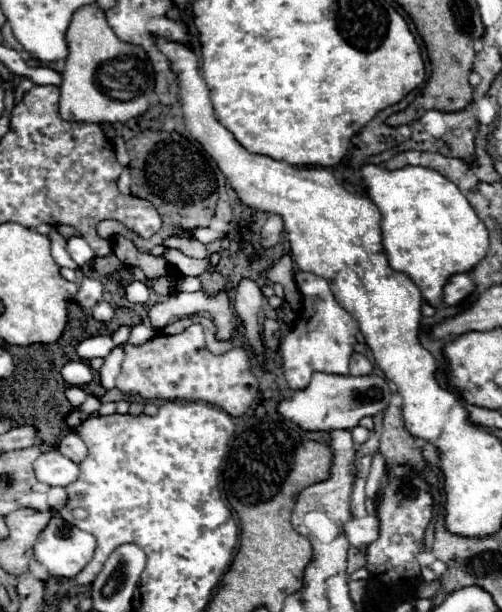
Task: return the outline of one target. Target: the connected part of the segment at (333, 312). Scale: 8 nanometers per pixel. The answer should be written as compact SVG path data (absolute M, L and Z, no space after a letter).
M298 272L294 278L302 294L302 306L298 320L280 340L280 356L288 386L292 390L302 390L314 372L348 374L348 360L354 352L358 322L338 304L324 278L310 272Z

